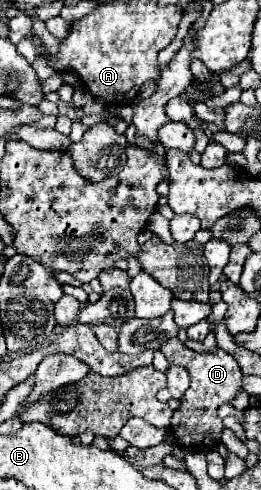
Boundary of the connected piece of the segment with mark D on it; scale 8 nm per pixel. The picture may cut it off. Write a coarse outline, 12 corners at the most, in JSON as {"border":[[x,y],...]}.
{"border":[[162,344],[192,384],[170,432],[188,452],[212,450],[224,430],[216,416],[242,386],[224,350],[194,352]]}

